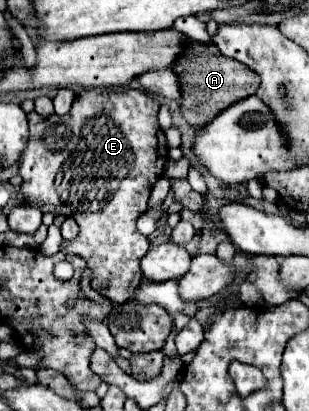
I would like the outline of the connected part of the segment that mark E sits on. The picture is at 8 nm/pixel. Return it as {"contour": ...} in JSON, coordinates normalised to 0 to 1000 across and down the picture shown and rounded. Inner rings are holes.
{"contour":[[[265,219],[214,282],[136,287],[117,273],[91,277],[97,345],[65,384],[65,428],[78,438],[65,467],[91,496],[142,516],[233,526],[252,540],[252,579],[201,599],[201,613],[265,623],[298,657],[291,696],[382,740],[421,730],[460,681],[453,633],[485,608],[485,589],[440,560],[440,535],[479,511],[492,457],[544,404],[544,355],[511,302],[511,263],[518,253],[460,219],[388,219],[356,224],[356,234],[324,219]]]}

